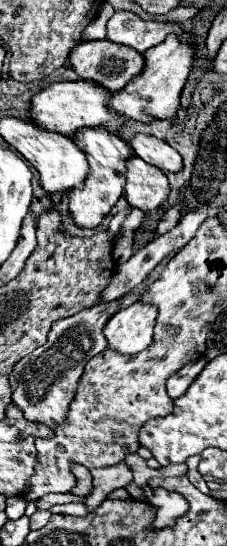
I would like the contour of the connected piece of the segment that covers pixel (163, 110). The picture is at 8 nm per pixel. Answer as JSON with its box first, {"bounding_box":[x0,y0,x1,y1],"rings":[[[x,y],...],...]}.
{"bounding_box":[109,27,197,123],"rings":[[[183,27],[181,35],[169,33],[163,43],[145,51],[143,75],[135,77],[123,91],[115,93],[113,101],[109,103],[111,111],[121,113],[127,119],[137,119],[143,123],[149,123],[153,119],[173,119],[179,109],[181,89],[193,69],[195,51],[197,51],[197,43],[195,43],[195,33],[191,31],[191,27],[189,29]]]}

